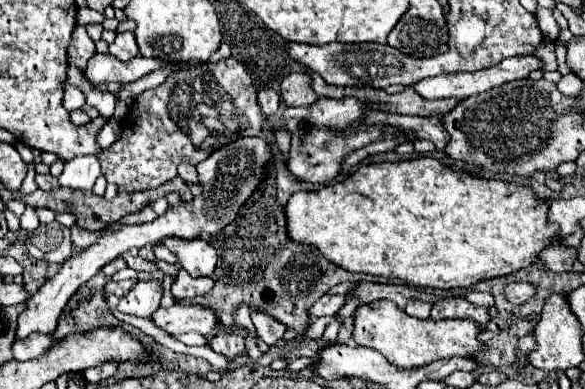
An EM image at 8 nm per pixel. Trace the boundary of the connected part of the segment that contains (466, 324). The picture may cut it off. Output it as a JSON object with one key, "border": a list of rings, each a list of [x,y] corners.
{"border":[[[387,300],[363,304],[355,310],[355,330],[353,330],[355,344],[381,352],[387,358],[387,362],[405,370],[427,366],[429,362],[437,362],[437,360],[449,360],[455,356],[475,358],[479,352],[483,352],[483,346],[485,346],[479,340],[479,334],[481,334],[481,328],[475,320],[469,320],[469,318],[421,320],[421,318],[409,316],[405,310],[399,310],[395,304]]]}

